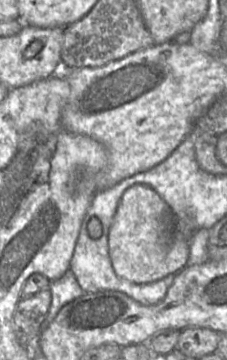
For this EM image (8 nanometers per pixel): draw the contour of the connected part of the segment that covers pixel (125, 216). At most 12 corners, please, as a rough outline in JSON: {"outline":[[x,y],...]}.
{"outline":[[150,186],[122,195],[108,234],[115,273],[147,284],[189,243]]}

